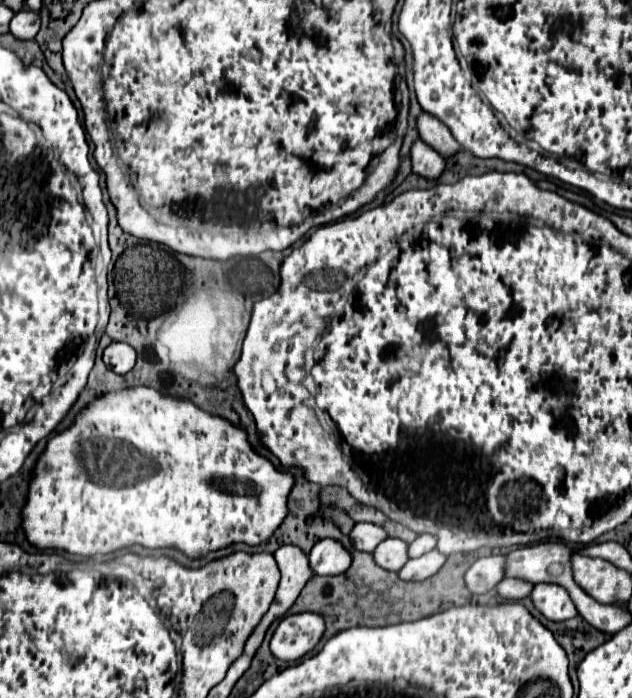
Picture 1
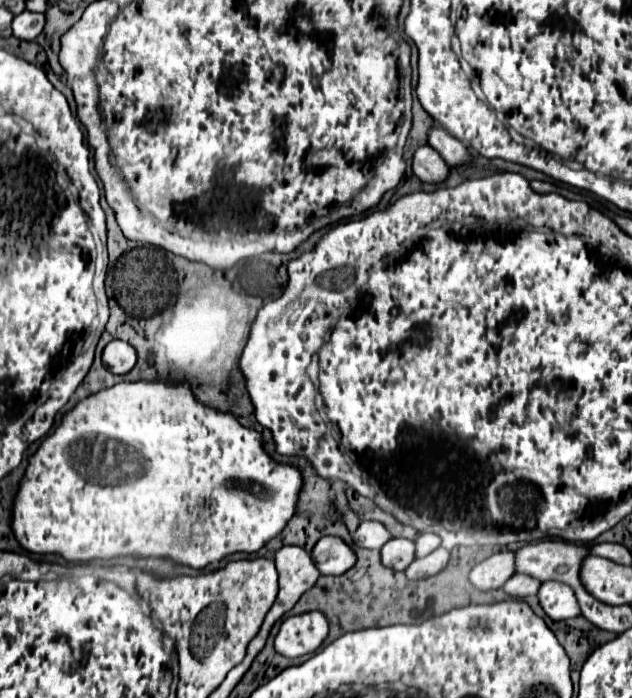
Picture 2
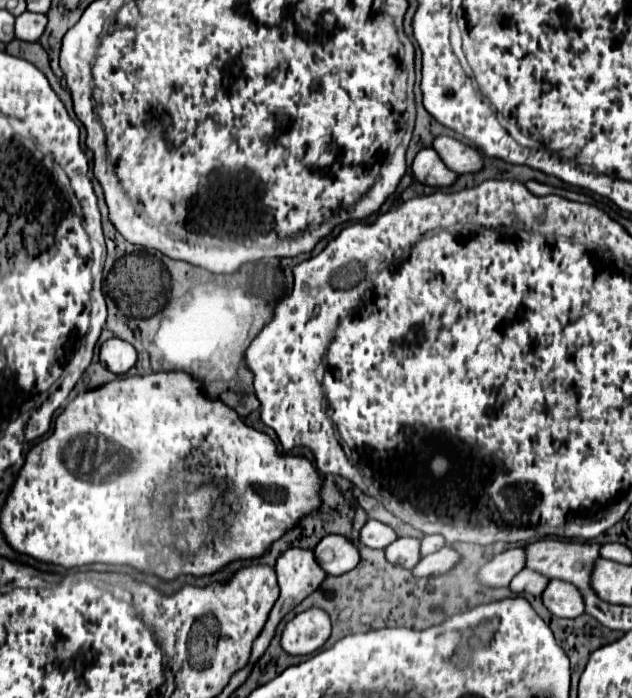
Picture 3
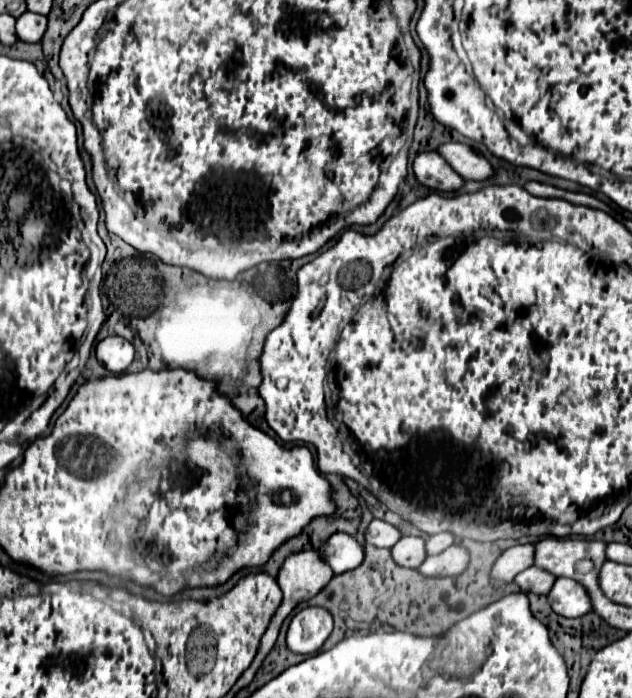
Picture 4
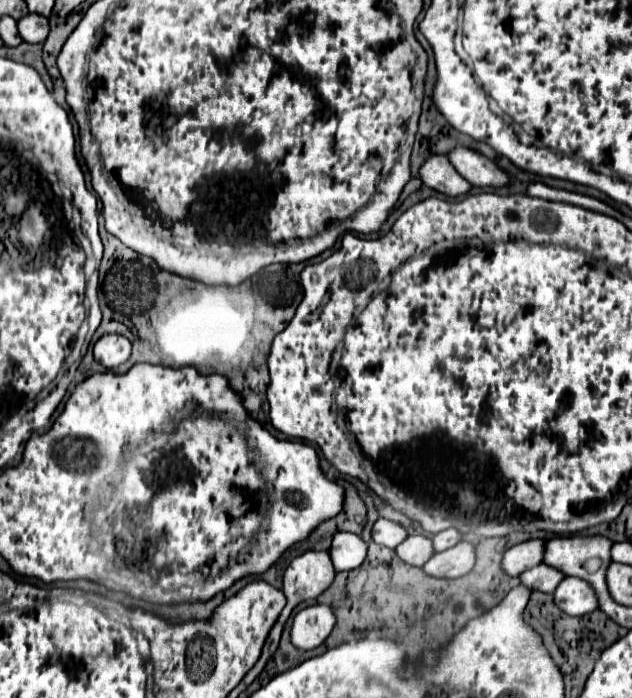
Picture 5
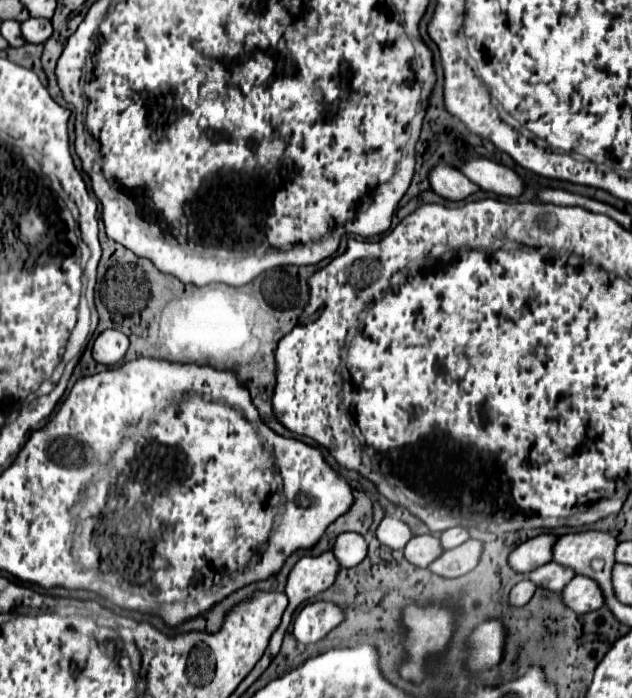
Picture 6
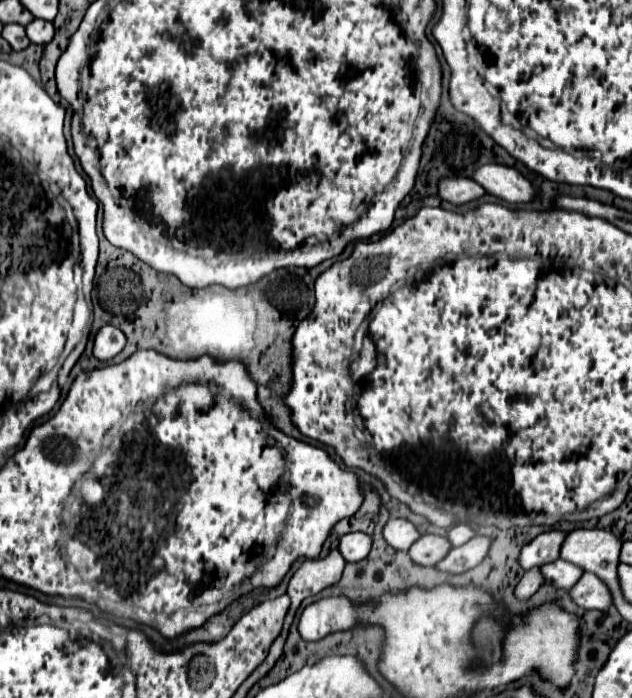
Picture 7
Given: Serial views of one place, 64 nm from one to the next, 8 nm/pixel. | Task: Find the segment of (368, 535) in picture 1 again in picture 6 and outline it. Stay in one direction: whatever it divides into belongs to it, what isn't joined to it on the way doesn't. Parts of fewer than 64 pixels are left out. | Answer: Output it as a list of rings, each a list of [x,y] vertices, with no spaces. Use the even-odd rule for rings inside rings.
[[[384,516],[376,528],[376,538],[392,550],[402,550],[406,546],[406,542],[412,538],[412,532],[404,522],[400,522],[392,516]]]

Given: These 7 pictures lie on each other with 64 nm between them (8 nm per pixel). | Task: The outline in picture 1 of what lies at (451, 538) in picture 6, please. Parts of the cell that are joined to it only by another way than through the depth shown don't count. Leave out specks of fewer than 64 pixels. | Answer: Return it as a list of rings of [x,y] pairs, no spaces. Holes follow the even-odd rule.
[[[420,534],[414,542],[408,544],[408,556],[410,558],[422,556],[422,554],[430,552],[434,546],[436,546],[436,538],[432,534]]]

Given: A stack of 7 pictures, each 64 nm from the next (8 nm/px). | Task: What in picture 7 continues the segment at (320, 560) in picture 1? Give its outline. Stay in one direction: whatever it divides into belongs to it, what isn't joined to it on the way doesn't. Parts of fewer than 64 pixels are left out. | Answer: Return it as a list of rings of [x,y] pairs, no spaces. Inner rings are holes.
[[[354,532],[354,534],[346,534],[340,538],[338,550],[346,562],[360,562],[368,556],[370,546],[372,546],[372,538],[368,534]]]

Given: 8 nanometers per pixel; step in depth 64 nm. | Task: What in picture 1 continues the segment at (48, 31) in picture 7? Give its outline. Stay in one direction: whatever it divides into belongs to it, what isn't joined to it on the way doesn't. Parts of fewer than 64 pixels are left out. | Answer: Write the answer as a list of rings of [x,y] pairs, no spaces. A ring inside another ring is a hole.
[[[20,10],[10,20],[10,34],[16,36],[18,40],[32,40],[38,34],[38,30],[40,30],[40,16],[36,16],[36,12]]]

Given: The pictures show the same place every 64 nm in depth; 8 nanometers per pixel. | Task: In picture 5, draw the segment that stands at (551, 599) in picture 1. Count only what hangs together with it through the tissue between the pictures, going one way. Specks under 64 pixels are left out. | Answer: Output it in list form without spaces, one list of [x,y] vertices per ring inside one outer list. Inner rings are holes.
[[[570,576],[558,584],[554,592],[554,604],[568,616],[584,616],[598,608],[594,590],[584,580]]]

